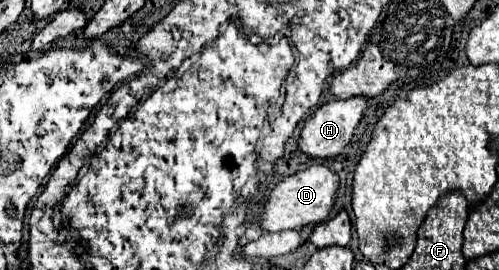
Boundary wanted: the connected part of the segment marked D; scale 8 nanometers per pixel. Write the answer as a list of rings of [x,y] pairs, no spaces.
[[[311,165],[287,179],[283,179],[269,195],[267,205],[261,209],[261,227],[263,231],[285,231],[285,229],[301,229],[305,225],[323,223],[335,203],[335,195],[339,189],[339,175],[331,171],[327,165]]]

